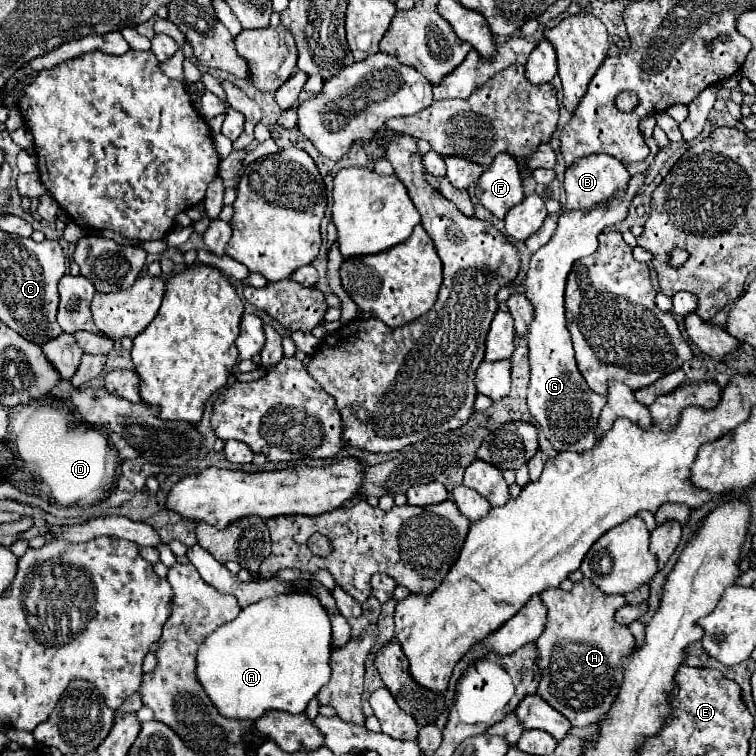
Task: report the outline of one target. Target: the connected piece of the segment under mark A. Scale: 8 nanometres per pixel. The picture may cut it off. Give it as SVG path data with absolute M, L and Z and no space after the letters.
M291 593L253 603L211 635L205 637L197 651L197 681L205 689L211 703L227 719L257 721L267 711L303 713L307 703L331 677L331 623L321 603L309 593Z

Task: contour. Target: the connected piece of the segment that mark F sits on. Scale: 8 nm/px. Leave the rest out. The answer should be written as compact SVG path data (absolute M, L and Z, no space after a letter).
M497 155L475 185L475 197L497 219L505 219L507 211L525 197L519 167L511 155Z

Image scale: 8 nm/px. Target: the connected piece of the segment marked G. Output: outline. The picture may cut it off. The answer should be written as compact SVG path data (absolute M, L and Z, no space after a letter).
M645 173L633 175L629 179L627 189L617 191L613 199L595 205L587 213L563 211L555 235L545 247L541 247L531 257L531 263L529 263L529 271L525 279L525 289L527 289L525 295L535 307L535 319L531 323L531 331L527 333L529 363L531 363L531 383L529 383L527 405L555 451L591 449L595 445L595 419L599 417L599 411L603 409L603 403L605 403L605 397L595 395L587 387L587 383L583 383L583 377L579 375L579 369L573 357L571 337L565 327L565 307L563 307L565 281L577 259L583 259L597 251L597 235L605 227L617 225L627 217L629 205L637 195L637 191L641 189L643 181L645 181Z

